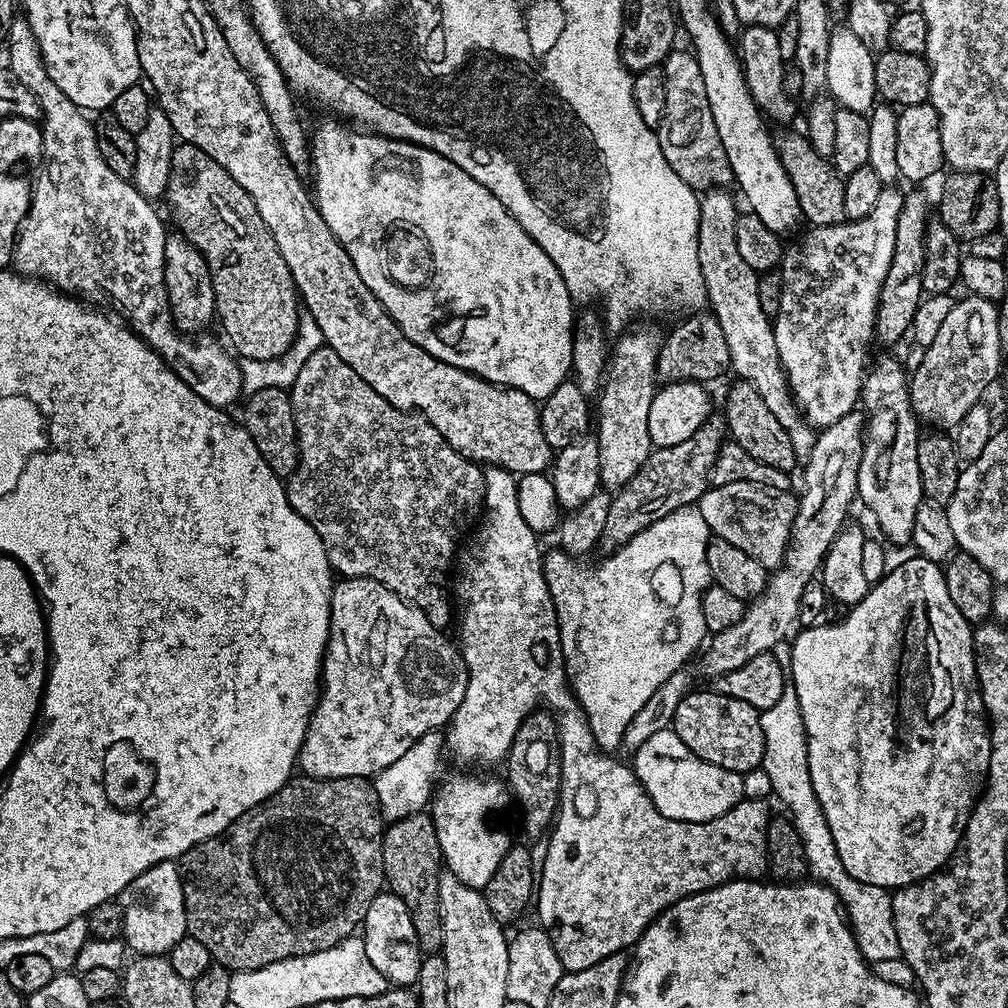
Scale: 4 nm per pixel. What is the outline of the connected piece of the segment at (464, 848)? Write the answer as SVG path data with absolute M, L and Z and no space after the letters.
M456 776L441 792L439 789L435 793L430 804L443 863L447 871L456 875L458 882L471 888L483 889L510 847L503 826L492 824L492 816L496 820L502 819L508 800L510 804L505 785L501 781L500 784L496 780L483 780L480 776Z

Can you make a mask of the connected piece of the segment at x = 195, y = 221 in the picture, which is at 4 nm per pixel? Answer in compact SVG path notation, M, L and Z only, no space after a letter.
M180 142L170 162L167 200L176 219L175 227L206 258L216 295L218 324L220 320L225 334L232 339L231 347L243 359L278 359L285 355L297 338L302 304L290 266L286 266L282 254L278 254L278 246L270 230L266 230L266 222L262 222L262 214L258 214L252 196L246 194L246 190L242 190L242 186L238 186L238 182L234 182L234 178L230 178L230 174L222 170L214 158L210 158L210 154L198 146Z

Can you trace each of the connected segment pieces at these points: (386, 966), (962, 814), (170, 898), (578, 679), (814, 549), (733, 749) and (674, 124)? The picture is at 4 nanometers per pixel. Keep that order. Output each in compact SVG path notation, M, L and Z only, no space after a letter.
M382 890L374 899L362 925L362 937L370 963L392 986L415 985L419 976L422 949L414 934L414 922L406 902L390 890Z
M915 554L908 562L902 563L896 570L885 572L884 576L878 583L869 587L866 598L862 598L862 602L851 605L847 609L845 616L837 624L814 624L805 627L803 630L795 633L794 639L791 641L792 654L790 665L790 683L797 691L797 696L801 704L801 718L805 724L805 736L808 739L808 777L812 783L814 794L820 803L822 814L826 818L826 822L832 831L834 838L835 849L838 850L839 860L842 862L843 868L856 881L865 882L867 885L878 886L879 888L887 888L895 890L904 888L906 885L916 884L920 880L924 880L928 876L938 871L939 868L944 867L952 857L956 848L960 844L960 840L964 837L966 830L966 822L970 818L972 808L980 798L980 793L986 783L988 775L988 767L990 766L990 750L992 749L992 734L987 715L984 711L984 703L980 697L980 684L976 680L976 650L972 646L972 633L974 631L973 625L969 624L966 618L962 618L962 614L958 610L958 606L954 606L953 600L950 598L950 590L946 590L946 582L944 581L944 570L939 563L933 560L928 560L925 556Z
M163 860L138 874L120 891L118 903L124 919L122 940L136 956L162 956L188 935L182 878L176 860Z
M686 507L666 514L666 518L654 522L648 528L640 529L634 538L630 538L630 542L623 544L616 552L605 555L604 561L597 568L587 568L582 564L584 562L569 556L563 550L555 550L556 552L550 553L549 556L547 553L544 560L544 574L548 578L548 589L552 599L556 602L556 619L560 622L560 649L564 655L564 669L568 671L572 691L576 693L576 700L580 703L580 709L584 711L584 717L588 720L590 730L594 734L597 749L605 749L605 744L623 745L626 726L630 726L634 714L638 710L642 710L642 706L646 702L650 702L652 689L662 686L662 682L666 682L669 673L681 671L684 663L695 654L695 648L700 644L700 634L702 635L701 599L710 584L708 559L706 558L709 539L710 533L706 526L706 518L700 517L699 511Z
M853 410L817 435L814 450L803 465L804 489L798 492L792 538L788 541L783 565L769 575L767 586L760 596L745 607L741 620L711 637L708 653L704 656L704 672L708 678L738 670L763 652L771 653L779 643L787 641L797 627L798 602L802 599L802 590L806 582L813 580L819 573L824 555L849 519L848 507L852 500L854 504L857 499L858 466L864 453L862 437L865 431L865 413Z
M713 690L696 691L689 691L682 702L678 702L678 710L674 710L672 719L672 731L682 738L682 742L686 742L695 756L714 766L741 774L761 767L764 750L761 711L738 698L723 696Z
M673 50L663 62L666 106L658 125L660 149L670 162L674 174L682 178L694 190L708 190L713 186L733 183L730 162L726 150L722 150L722 138L718 138L718 126L714 126L714 114L710 114L710 102L706 102L706 86L702 82L700 67L691 51Z

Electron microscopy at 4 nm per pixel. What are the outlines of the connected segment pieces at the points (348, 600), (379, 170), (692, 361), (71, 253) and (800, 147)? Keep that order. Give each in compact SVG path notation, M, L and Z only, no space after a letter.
M350 576L333 583L330 635L322 661L322 687L316 701L316 709L312 711L312 720L308 724L308 733L300 747L299 771L303 775L311 776L313 780L333 780L347 776L375 777L376 773L382 771L386 766L398 762L398 758L402 758L402 754L406 754L406 750L410 750L412 741L422 738L422 734L427 732L443 729L451 721L466 694L467 681L468 665L465 664L459 647L453 641L451 644L444 637L441 629L433 626L430 618L426 618L426 614L421 608L405 600L396 592L392 592L382 582L370 578Z
M339 119L336 120L322 121L317 126L316 133L313 131L310 136L310 164L314 172L316 168L316 192L314 188L316 209L322 214L326 226L330 226L334 238L338 238L338 242L346 250L346 254L350 254L350 258L354 262L354 270L358 270L362 282L366 282L366 286L374 294L374 298L378 298L378 302L388 311L392 321L402 330L402 334L406 334L406 338L410 338L410 342L414 342L419 348L426 350L434 358L438 358L450 366L473 372L476 376L480 376L483 380L488 380L497 386L517 388L533 398L543 397L545 393L554 391L559 384L565 383L569 379L572 370L572 333L574 331L572 307L574 307L574 301L572 295L566 290L566 282L562 282L562 274L558 274L558 266L554 266L554 262L550 262L546 250L542 250L542 246L538 246L538 242L534 242L534 238L530 238L530 234L526 234L526 230L522 230L522 226L518 226L518 222L508 213L506 206L502 206L502 202L498 202L498 198L494 198L494 194L490 194L490 190L486 190L486 186L482 186L482 182L470 178L470 174L466 174L466 170L462 170L462 166L454 166L454 162L450 162L450 158L438 154L433 148L423 148L417 144L411 144L409 140L395 140L389 136L377 136L371 130L357 130L355 127L352 127L353 129L347 128L346 125L339 124L339 122L344 122Z
M700 310L688 314L684 321L663 337L660 353L656 359L656 379L661 385L674 382L709 382L716 380L730 368L730 346L726 346L726 334L722 334L722 326L718 326L716 317L711 311Z
M13 19L8 28L6 43L6 67L14 74L14 78L18 78L18 82L22 82L22 86L31 90L34 98L38 98L44 134L44 169L41 170L40 177L34 180L32 205L28 208L28 216L20 224L20 235L17 236L16 246L12 249L15 271L22 276L39 278L65 294L75 294L89 301L109 300L117 308L113 309L123 316L132 331L160 355L160 359L174 370L174 374L178 374L178 378L182 378L182 382L186 382L186 386L190 386L190 390L194 390L194 394L202 398L202 402L215 408L231 409L231 404L241 398L243 393L240 364L227 347L224 349L214 337L208 336L209 334L193 338L177 328L164 281L166 227L164 228L163 222L160 221L159 214L152 209L155 208L153 201L144 197L125 177L114 174L114 170L106 166L106 158L102 158L102 150L98 150L93 121L88 121L82 109L70 102L70 98L66 98L62 90L58 90L54 78L50 78L40 47L34 38L34 30L30 30L27 20Z
M780 126L772 132L772 141L778 158L798 194L800 215L812 226L830 226L843 224L846 220L846 190L844 180L838 175L827 159L820 157L811 148L807 135L803 131L788 132L787 127Z

